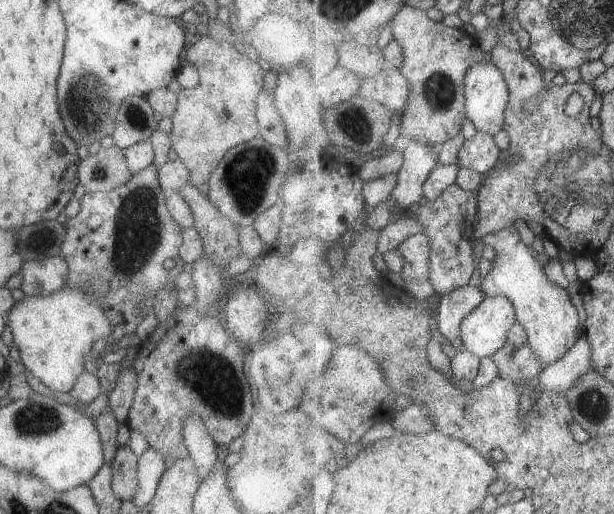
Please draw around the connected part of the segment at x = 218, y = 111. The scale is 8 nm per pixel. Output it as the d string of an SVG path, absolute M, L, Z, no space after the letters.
M202 36L186 50L187 62L196 66L199 72L199 84L193 89L184 89L177 92L177 109L172 118L173 127L169 132L171 148L177 152L177 158L189 170L189 184L195 187L208 181L216 165L224 158L224 154L254 136L260 136L256 116L256 96L264 86L264 63L253 61L247 55L241 54L225 39L214 40L210 36Z

